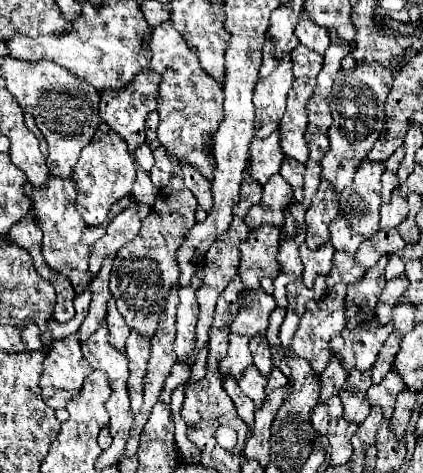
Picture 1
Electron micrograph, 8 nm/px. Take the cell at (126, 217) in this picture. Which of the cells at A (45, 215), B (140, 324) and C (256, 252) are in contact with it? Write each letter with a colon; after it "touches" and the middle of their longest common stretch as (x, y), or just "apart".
A: touches (88, 262)
B: touches (129, 240)
C: apart

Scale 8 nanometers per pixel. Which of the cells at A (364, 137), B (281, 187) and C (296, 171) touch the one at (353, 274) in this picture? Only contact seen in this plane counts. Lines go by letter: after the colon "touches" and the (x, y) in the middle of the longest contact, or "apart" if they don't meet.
A: apart
B: apart
C: apart

